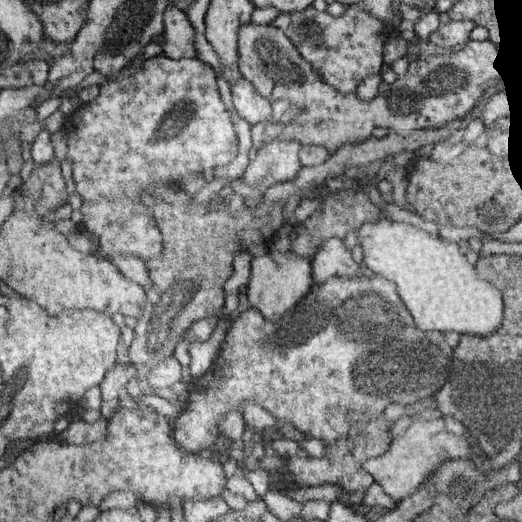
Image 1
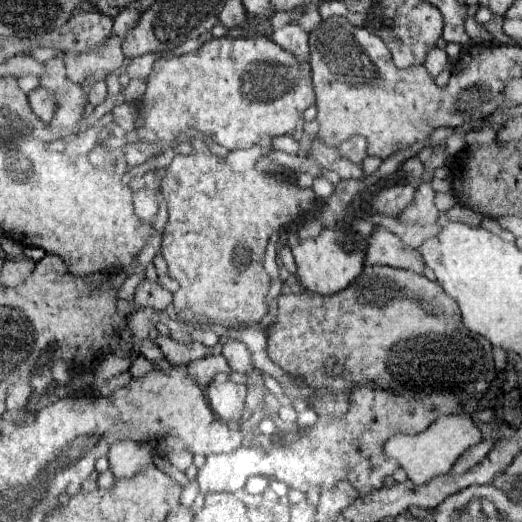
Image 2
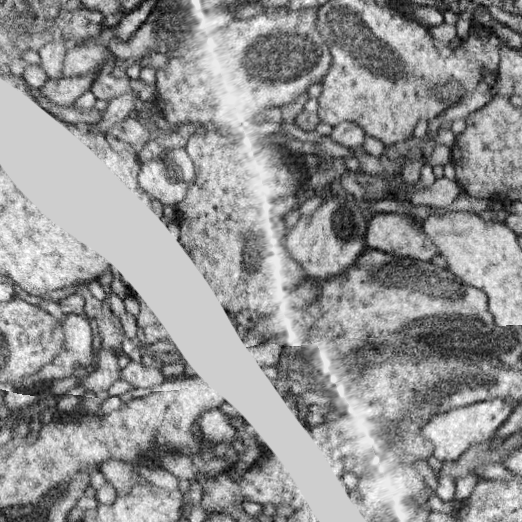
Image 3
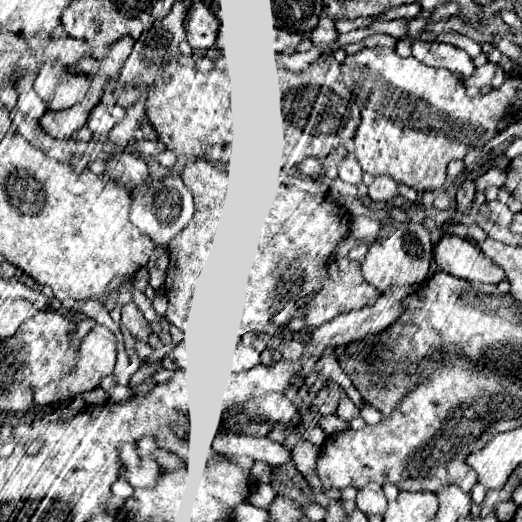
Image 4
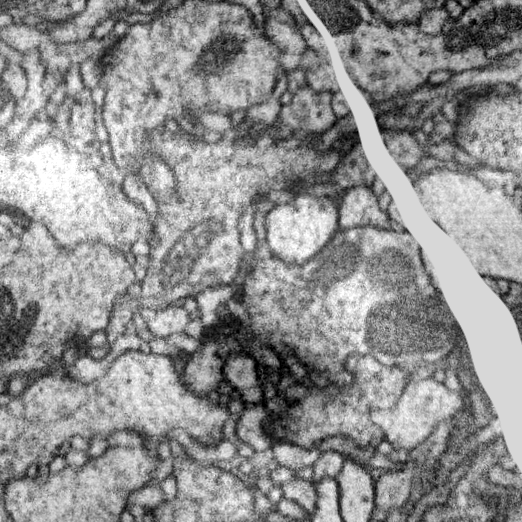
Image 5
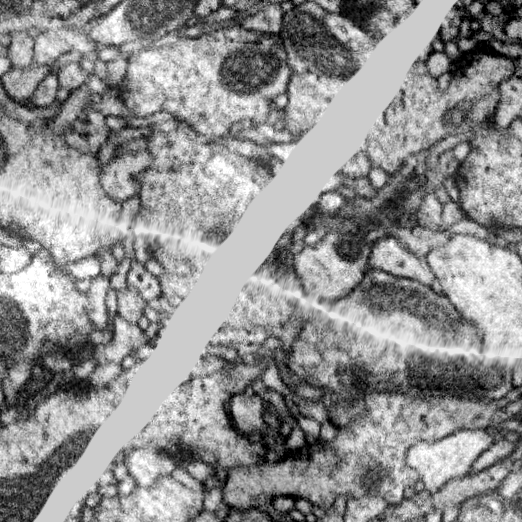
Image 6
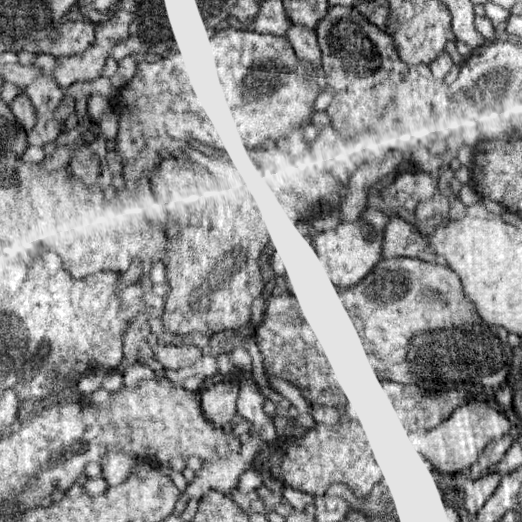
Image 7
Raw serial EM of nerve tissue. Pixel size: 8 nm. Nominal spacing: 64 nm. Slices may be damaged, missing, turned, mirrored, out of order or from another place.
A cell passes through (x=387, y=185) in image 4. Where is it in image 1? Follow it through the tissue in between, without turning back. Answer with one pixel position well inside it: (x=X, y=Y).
(x=310, y=156)

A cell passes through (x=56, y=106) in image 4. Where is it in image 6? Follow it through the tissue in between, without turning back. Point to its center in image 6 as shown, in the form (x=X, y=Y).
(x=50, y=45)

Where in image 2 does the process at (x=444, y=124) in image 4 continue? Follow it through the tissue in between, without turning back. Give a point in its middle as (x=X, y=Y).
(x=360, y=92)

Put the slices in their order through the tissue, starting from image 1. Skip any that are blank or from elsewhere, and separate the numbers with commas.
1, 5, 7, 2, 6, 3, 4

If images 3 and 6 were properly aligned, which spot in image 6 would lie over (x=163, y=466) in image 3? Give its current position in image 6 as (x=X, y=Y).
(x=188, y=453)

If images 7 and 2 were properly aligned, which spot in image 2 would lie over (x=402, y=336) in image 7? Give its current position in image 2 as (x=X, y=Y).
(x=382, y=344)

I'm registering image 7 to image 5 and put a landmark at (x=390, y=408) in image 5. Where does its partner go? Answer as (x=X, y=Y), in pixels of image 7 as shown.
(x=434, y=434)

